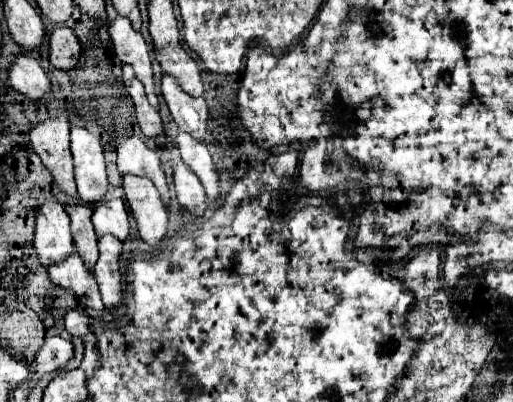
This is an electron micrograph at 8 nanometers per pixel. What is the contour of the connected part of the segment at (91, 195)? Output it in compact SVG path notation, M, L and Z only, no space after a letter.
M71 128L71 152L75 162L75 182L77 192L85 204L95 204L103 200L107 192L107 174L103 148L95 134L87 128Z

